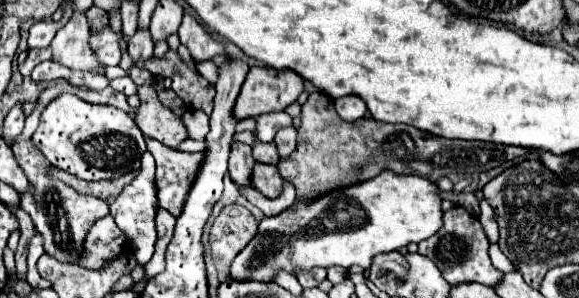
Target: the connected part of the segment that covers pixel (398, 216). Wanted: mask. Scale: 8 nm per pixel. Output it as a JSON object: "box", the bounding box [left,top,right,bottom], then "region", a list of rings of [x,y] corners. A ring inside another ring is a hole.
{"box":[230,170,442,282],"region":[[[384,170],[378,178],[370,178],[370,182],[358,182],[358,186],[348,186],[344,190],[350,198],[358,200],[364,208],[368,222],[360,228],[350,232],[334,231],[319,237],[302,238],[300,234],[311,226],[310,222],[318,220],[325,212],[329,212],[332,204],[337,202],[335,192],[322,194],[322,198],[314,198],[314,202],[306,202],[306,206],[290,206],[278,216],[264,218],[260,222],[256,238],[244,246],[244,250],[234,258],[230,266],[230,280],[256,280],[256,282],[270,282],[278,270],[286,270],[290,274],[310,272],[314,268],[330,268],[342,266],[350,268],[358,264],[360,268],[368,270],[372,256],[378,252],[400,250],[410,242],[420,242],[430,238],[442,228],[442,210],[440,210],[440,196],[436,186],[414,174],[390,174]],[[335,198],[335,199],[334,199]],[[278,234],[290,234],[286,242],[278,238]],[[264,242],[274,242],[274,246],[264,246]]]}

